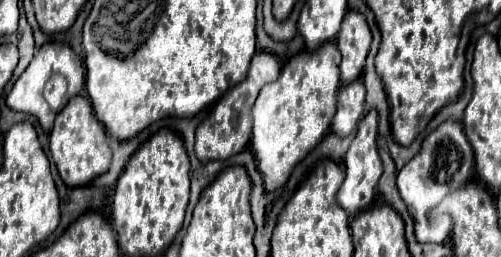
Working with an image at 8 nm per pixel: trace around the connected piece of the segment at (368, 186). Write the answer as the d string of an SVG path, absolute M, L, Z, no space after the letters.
M370 110L360 122L358 122L358 130L356 136L344 156L344 170L346 170L346 180L342 182L340 190L338 190L338 204L348 210L350 214L364 210L372 204L374 198L374 190L376 184L382 176L382 162L380 162L380 154L378 154L378 146L376 146L376 136L378 136L378 112Z

